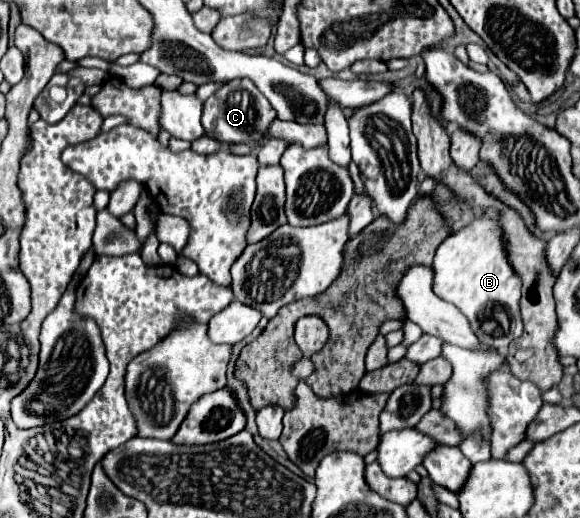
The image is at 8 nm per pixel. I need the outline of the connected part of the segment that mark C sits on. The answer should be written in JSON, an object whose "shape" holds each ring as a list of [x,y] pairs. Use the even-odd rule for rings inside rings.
{"shape":[[[233,79],[205,101],[201,123],[203,123],[205,135],[209,135],[211,139],[217,139],[223,145],[237,145],[237,143],[257,145],[257,143],[263,143],[265,133],[273,123],[273,119],[275,119],[275,109],[253,85],[253,81]]]}

